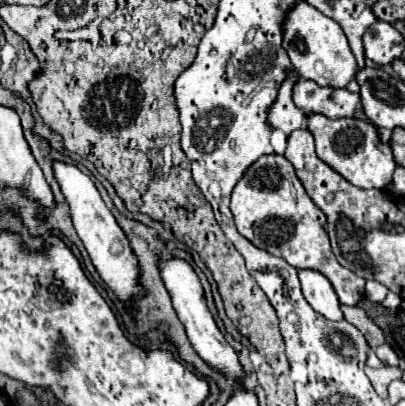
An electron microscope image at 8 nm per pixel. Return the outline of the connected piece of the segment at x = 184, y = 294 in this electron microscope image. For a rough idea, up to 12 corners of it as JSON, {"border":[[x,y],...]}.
{"border":[[180,257],[158,269],[196,353],[242,377],[236,351],[216,327],[194,267]]}

